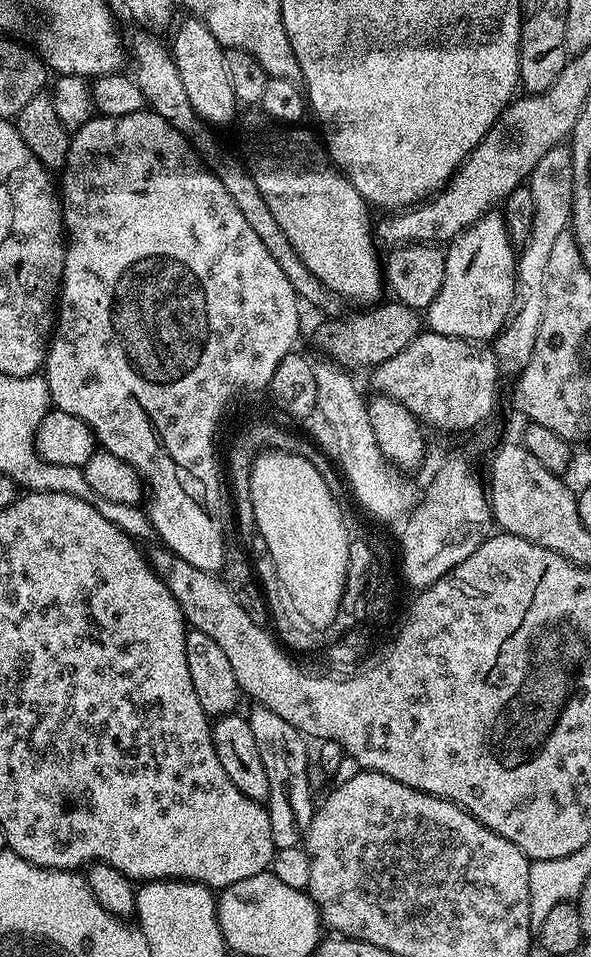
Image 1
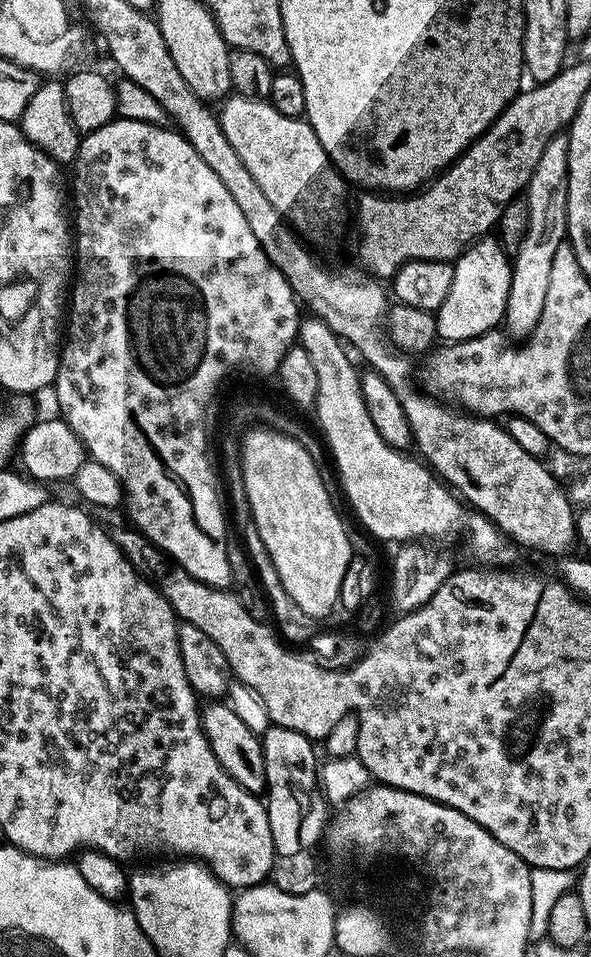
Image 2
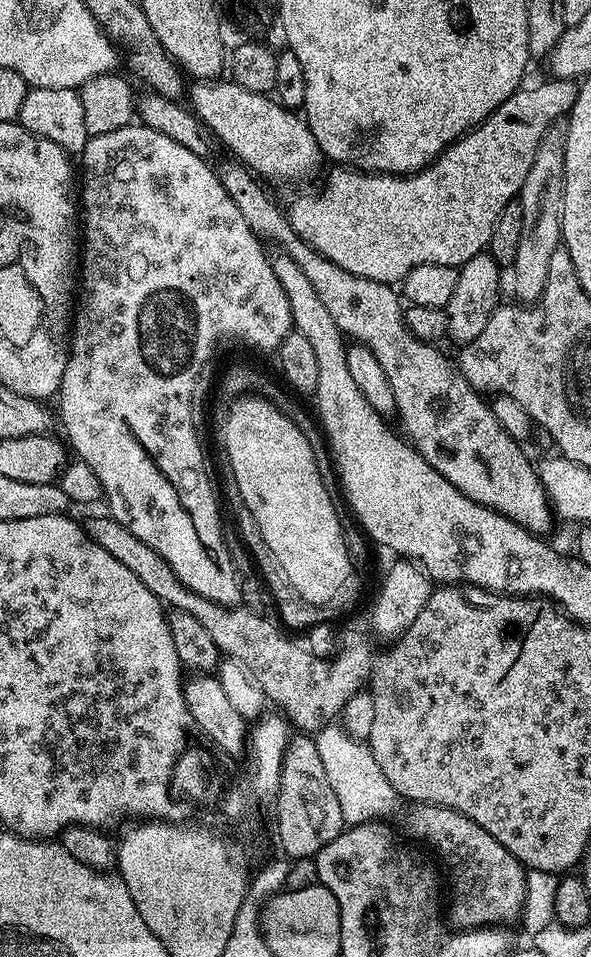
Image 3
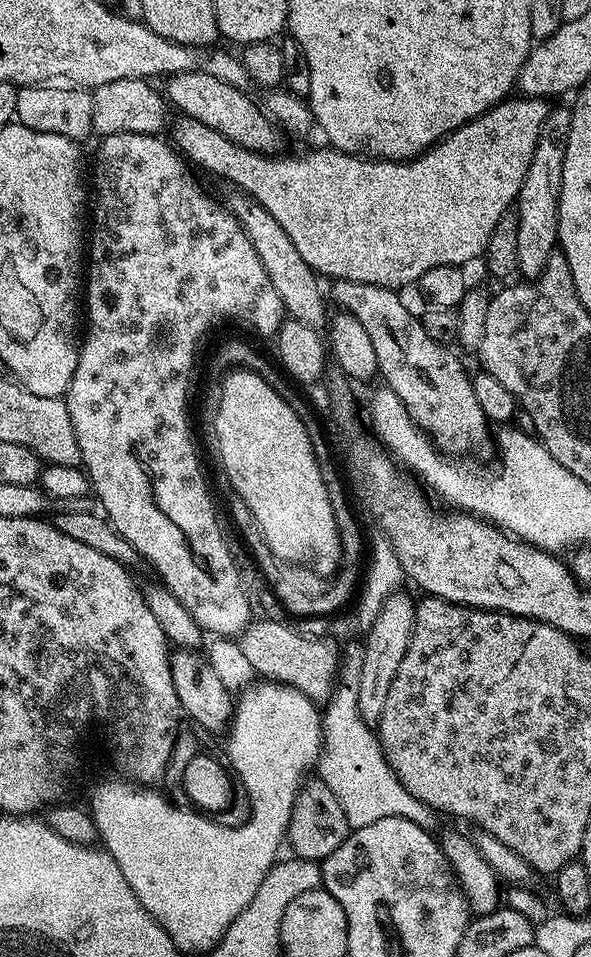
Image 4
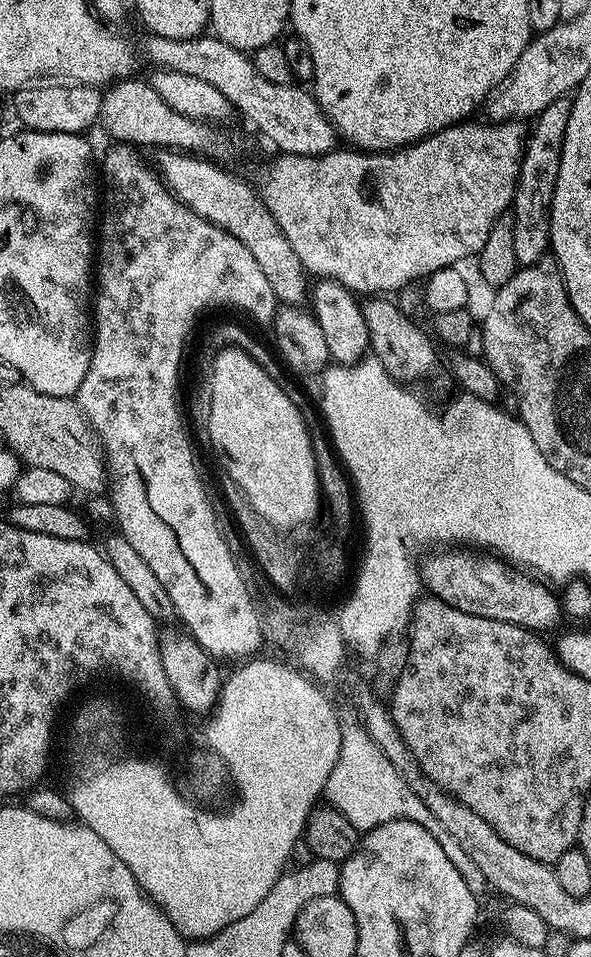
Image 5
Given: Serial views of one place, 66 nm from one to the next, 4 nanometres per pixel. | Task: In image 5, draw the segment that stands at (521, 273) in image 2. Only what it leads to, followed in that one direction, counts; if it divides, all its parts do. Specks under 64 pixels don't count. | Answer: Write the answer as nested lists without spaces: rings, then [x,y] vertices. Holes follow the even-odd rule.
[[[560,96],[550,102],[546,110],[538,113],[527,129],[524,157],[510,209],[514,214],[514,258],[517,265],[537,264],[549,251],[552,199],[558,182],[562,146],[566,138],[566,122],[570,122],[571,109],[571,99],[568,96]]]

